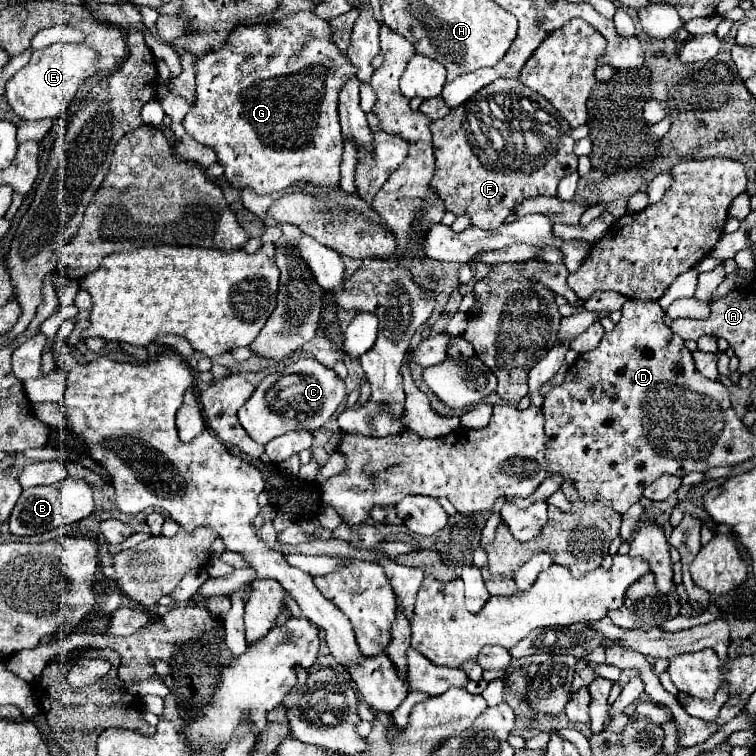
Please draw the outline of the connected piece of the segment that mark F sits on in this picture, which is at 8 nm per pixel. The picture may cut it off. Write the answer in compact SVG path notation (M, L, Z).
M498 78L492 84L478 90L466 104L450 110L448 116L432 120L430 124L436 170L430 182L430 190L438 194L448 212L456 216L468 214L472 224L482 230L496 230L512 208L534 196L556 196L558 182L576 172L578 158L572 152L574 140L570 138L570 126L554 112L552 104L538 96L538 92L518 84L518 80Z

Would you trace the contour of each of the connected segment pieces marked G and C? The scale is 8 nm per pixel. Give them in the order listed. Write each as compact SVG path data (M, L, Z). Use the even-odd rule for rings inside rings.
M312 10L288 14L286 18L282 18L278 22L256 24L256 26L238 26L230 34L226 48L222 48L218 52L210 52L196 64L196 98L198 100L186 114L184 128L196 142L200 142L216 152L218 164L224 168L224 178L228 180L230 186L234 186L238 190L250 188L252 192L264 196L264 194L284 192L292 184L300 182L300 184L310 184L314 188L328 188L330 192L338 192L340 190L340 164L342 164L342 152L344 152L344 144L342 144L342 136L340 136L340 128L338 128L338 94L348 80L346 74L348 74L348 78L354 78L358 74L358 70L350 62L350 58L346 54L342 54L338 50L338 46L332 42L332 26L328 24L328 20L320 18Z
M300 358L296 360L294 374L268 374L256 388L252 398L238 410L238 420L254 442L268 444L272 438L282 436L290 430L318 430L328 422L328 418L336 412L344 398L346 384L334 370L326 368L316 358Z

